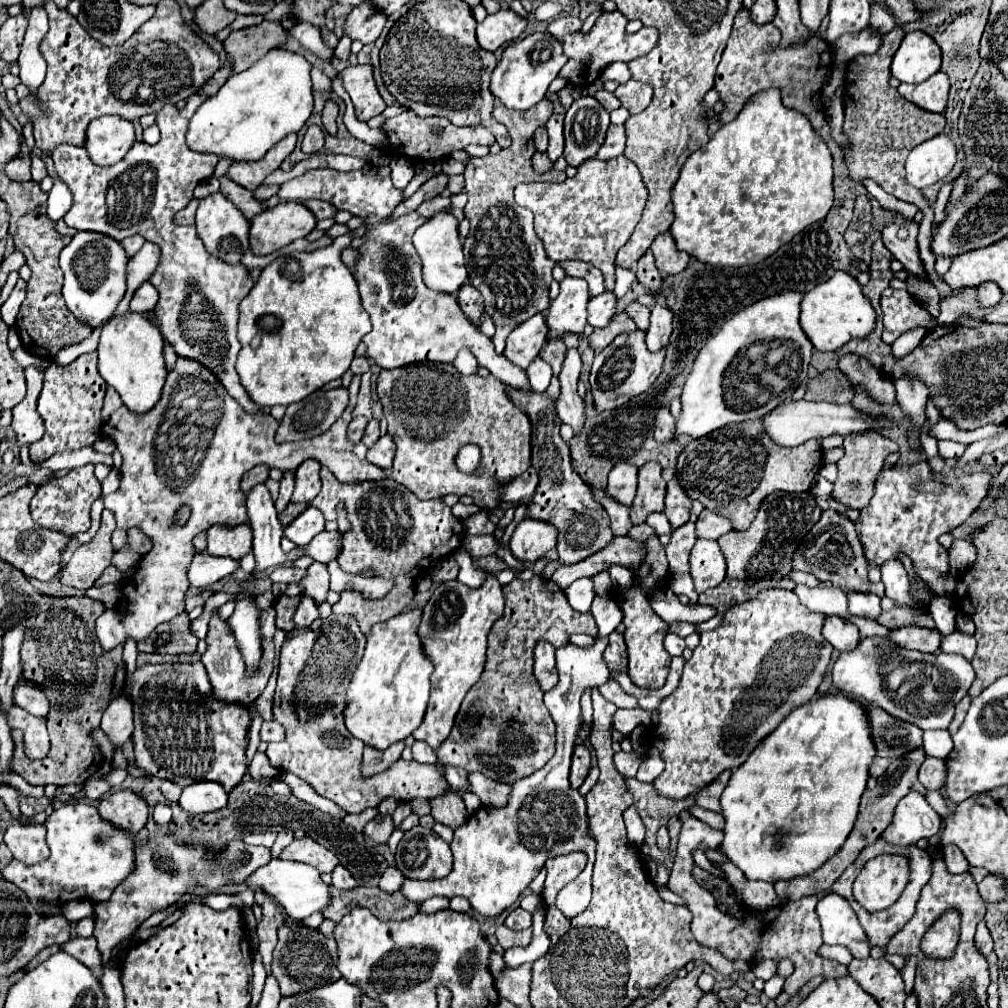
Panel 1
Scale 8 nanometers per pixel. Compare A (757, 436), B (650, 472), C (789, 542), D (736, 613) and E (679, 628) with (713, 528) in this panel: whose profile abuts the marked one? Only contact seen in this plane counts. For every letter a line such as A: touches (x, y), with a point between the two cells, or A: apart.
A: touches (720, 516)
B: apart
C: touches (723, 535)
D: apart
E: apart

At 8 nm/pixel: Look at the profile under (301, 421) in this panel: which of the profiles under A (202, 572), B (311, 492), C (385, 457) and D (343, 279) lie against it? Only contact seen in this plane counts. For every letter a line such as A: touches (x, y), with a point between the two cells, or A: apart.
A: apart
B: apart
C: apart
D: touches (304, 397)

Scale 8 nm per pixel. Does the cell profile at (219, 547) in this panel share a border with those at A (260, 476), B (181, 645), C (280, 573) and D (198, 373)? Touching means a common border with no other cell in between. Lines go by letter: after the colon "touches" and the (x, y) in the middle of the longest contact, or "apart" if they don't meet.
A: apart
B: apart
C: apart
D: touches (228, 525)

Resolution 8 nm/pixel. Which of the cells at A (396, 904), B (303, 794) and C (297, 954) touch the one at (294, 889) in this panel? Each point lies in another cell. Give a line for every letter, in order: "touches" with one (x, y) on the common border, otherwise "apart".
A: touches (329, 900)
B: apart
C: touches (292, 922)

